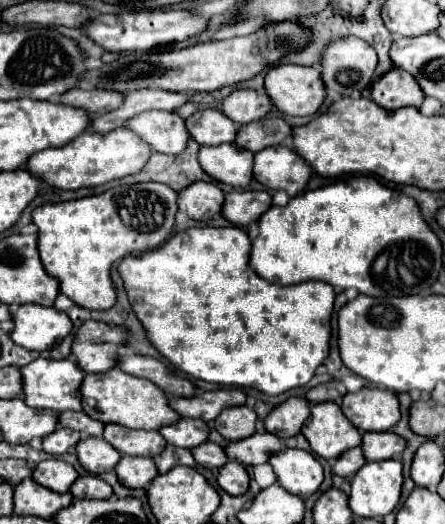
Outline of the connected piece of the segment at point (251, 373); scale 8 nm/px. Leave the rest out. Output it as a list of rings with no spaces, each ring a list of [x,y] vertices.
[[[193,227],[193,229],[179,231],[177,235],[173,235],[169,241],[165,241],[161,247],[157,247],[153,251],[125,257],[119,263],[117,271],[123,279],[131,309],[133,309],[135,317],[139,319],[139,323],[143,325],[147,339],[177,371],[181,371],[181,373],[185,373],[193,379],[203,379],[203,381],[217,383],[217,385],[251,387],[251,389],[257,389],[265,395],[279,395],[279,393],[285,393],[289,389],[307,385],[311,381],[315,369],[327,359],[327,355],[329,355],[329,337],[331,337],[331,311],[333,311],[335,291],[333,291],[331,285],[321,283],[321,281],[305,281],[305,283],[287,285],[287,287],[267,283],[249,267],[249,249],[251,249],[249,237],[237,227],[223,227],[223,229],[215,229],[215,227],[197,229],[197,227]]]

